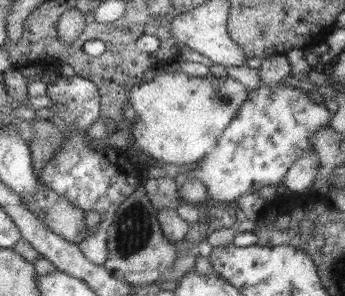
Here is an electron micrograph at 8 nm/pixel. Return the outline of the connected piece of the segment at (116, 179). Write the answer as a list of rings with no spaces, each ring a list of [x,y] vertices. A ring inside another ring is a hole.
[[[60,76],[46,85],[48,97],[54,101],[51,110],[55,115],[52,125],[62,132],[65,142],[38,171],[37,178],[46,187],[71,201],[80,209],[95,211],[103,217],[111,218],[115,211],[144,183],[144,170],[134,163],[128,152],[114,145],[96,145],[86,129],[98,121],[100,102],[99,89],[93,81],[80,76]]]

